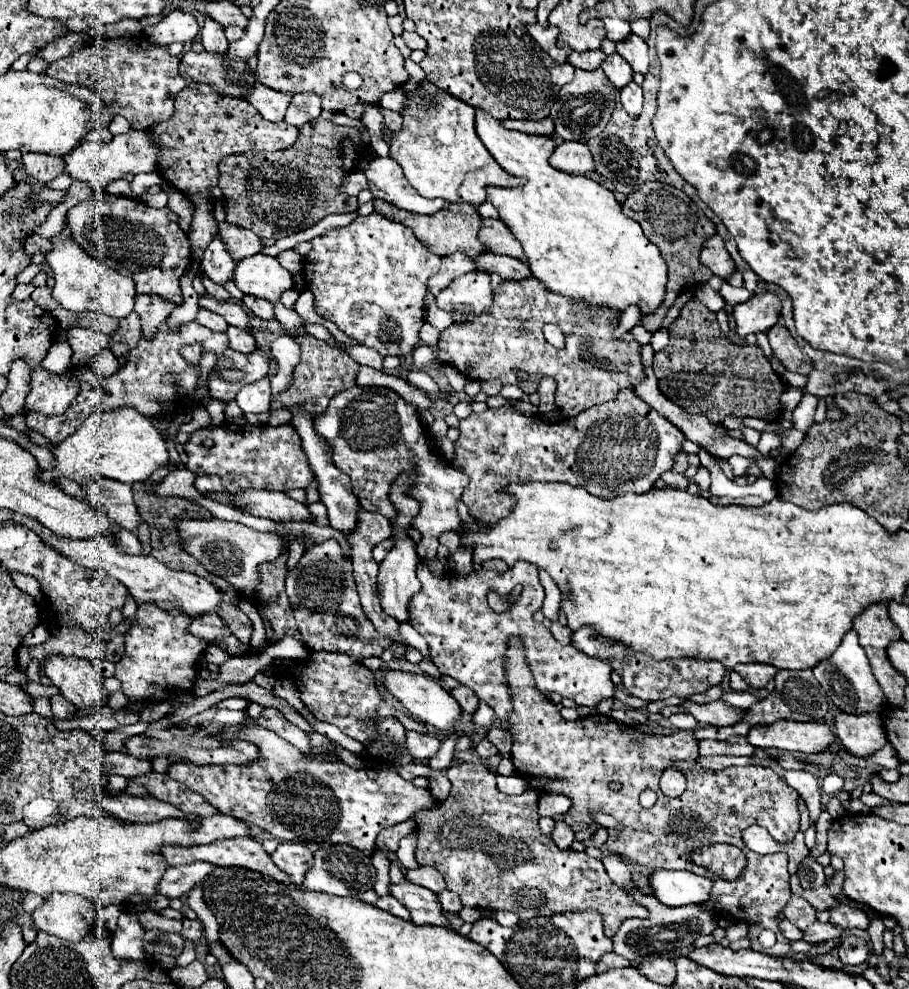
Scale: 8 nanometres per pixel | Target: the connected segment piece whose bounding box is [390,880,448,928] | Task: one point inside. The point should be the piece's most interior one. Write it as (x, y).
(425, 909)

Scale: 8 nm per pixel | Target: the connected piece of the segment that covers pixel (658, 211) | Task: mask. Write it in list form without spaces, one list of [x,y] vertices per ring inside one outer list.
[[[644,182],[634,194],[630,194],[626,198],[626,202],[622,204],[622,210],[628,218],[636,220],[646,238],[656,244],[662,252],[662,258],[668,264],[668,290],[666,290],[666,302],[662,306],[662,310],[656,310],[654,314],[650,314],[650,318],[642,320],[642,326],[648,332],[656,332],[668,312],[668,308],[672,306],[672,302],[676,300],[676,296],[688,288],[694,288],[706,280],[712,278],[710,268],[702,266],[698,260],[700,254],[700,246],[702,240],[710,238],[716,234],[716,228],[712,224],[712,220],[678,188],[672,188],[668,184],[662,182]]]

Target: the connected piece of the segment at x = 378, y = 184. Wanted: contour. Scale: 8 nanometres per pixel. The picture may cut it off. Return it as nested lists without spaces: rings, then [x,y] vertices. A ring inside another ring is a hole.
[[[374,158],[364,174],[368,178],[368,186],[374,198],[382,198],[402,210],[410,210],[416,214],[436,214],[438,210],[442,210],[442,206],[446,206],[442,198],[422,198],[410,186],[410,182],[406,182],[402,168],[392,158]]]

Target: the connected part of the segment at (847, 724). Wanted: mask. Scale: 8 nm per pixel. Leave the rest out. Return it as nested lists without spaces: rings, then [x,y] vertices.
[[[838,714],[836,736],[844,750],[858,758],[868,758],[888,742],[882,718],[878,714]]]

